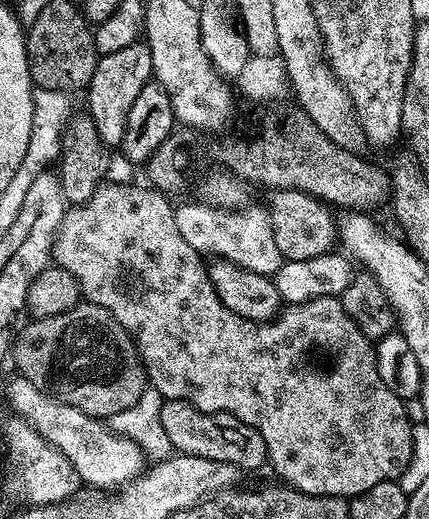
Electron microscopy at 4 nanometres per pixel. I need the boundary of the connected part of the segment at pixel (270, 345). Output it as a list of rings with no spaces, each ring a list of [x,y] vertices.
[[[102,183],[87,202],[67,208],[62,225],[54,236],[53,260],[57,268],[68,271],[68,275],[72,275],[76,283],[80,283],[82,296],[89,304],[104,307],[114,316],[116,323],[120,323],[120,327],[130,332],[135,345],[138,346],[138,354],[142,356],[142,366],[146,369],[153,392],[155,389],[156,392],[163,393],[163,398],[172,401],[187,401],[189,405],[194,405],[205,413],[232,414],[246,426],[257,430],[266,444],[266,460],[269,468],[274,468],[274,473],[278,476],[275,478],[281,484],[288,485],[291,489],[299,489],[302,493],[349,499],[368,491],[368,487],[376,487],[376,483],[398,481],[408,467],[413,453],[413,424],[412,418],[406,414],[408,405],[389,390],[388,384],[380,377],[375,342],[361,334],[358,337],[358,345],[354,343],[352,323],[348,323],[350,316],[348,311],[344,311],[341,300],[338,297],[312,297],[299,305],[287,304],[269,321],[249,321],[230,305],[220,303],[220,299],[214,294],[207,268],[198,262],[201,261],[200,254],[190,246],[188,239],[184,239],[184,235],[180,235],[174,218],[175,206],[169,203],[171,202],[166,195],[151,187],[140,189],[134,185]]]

